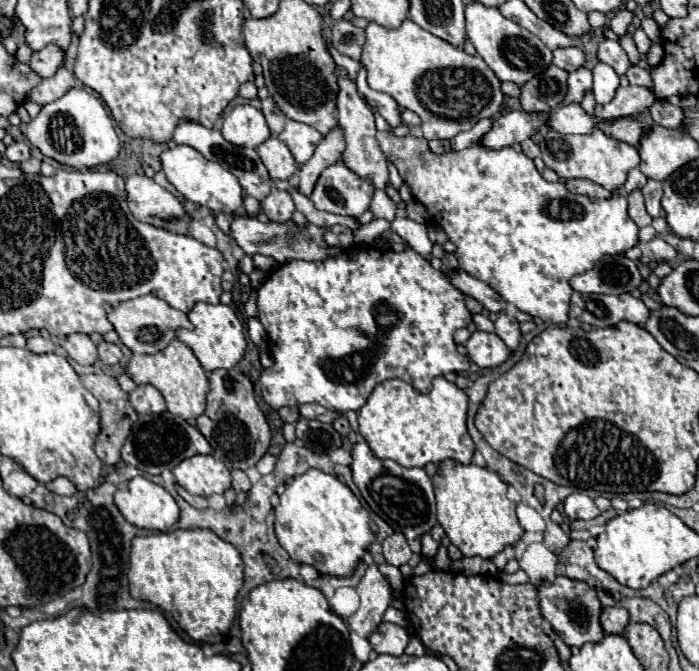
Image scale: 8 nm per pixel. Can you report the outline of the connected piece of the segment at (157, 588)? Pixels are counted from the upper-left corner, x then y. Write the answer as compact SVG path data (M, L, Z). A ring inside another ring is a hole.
M176 529L136 537L130 553L130 595L168 611L196 643L226 641L236 617L236 595L242 587L242 559L236 547L208 529Z

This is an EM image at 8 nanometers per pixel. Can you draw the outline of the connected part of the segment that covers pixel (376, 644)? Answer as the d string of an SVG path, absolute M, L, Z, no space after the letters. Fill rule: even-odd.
M380 623L378 629L368 637L372 649L376 653L388 653L388 655L402 655L410 637L408 631L394 623Z

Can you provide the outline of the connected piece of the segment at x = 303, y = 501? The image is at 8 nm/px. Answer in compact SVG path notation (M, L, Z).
M308 469L306 473L294 477L284 493L278 497L278 507L274 509L276 521L276 537L278 543L286 549L292 561L296 563L308 563L322 575L334 575L334 577L348 577L354 573L356 565L360 563L362 555L368 551L370 543L376 539L376 525L370 521L368 511L362 507L358 497L334 475L328 475L320 469Z

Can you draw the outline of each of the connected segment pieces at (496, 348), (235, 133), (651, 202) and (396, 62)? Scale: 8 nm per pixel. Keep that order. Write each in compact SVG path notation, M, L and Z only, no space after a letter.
M484 331L472 333L472 337L466 343L466 349L470 361L482 369L498 367L510 355L510 349L496 333L484 333Z
M236 105L222 123L222 135L236 147L258 147L270 137L264 115L252 105Z
M648 179L648 183L642 187L642 195L646 201L646 211L650 213L650 217L664 217L664 209L660 205L662 199L662 183Z
M404 19L396 29L370 23L360 63L368 69L368 85L374 91L392 95L400 107L420 115L426 139L452 139L480 119L494 117L504 103L500 79L480 55L468 55L424 31L412 19Z

